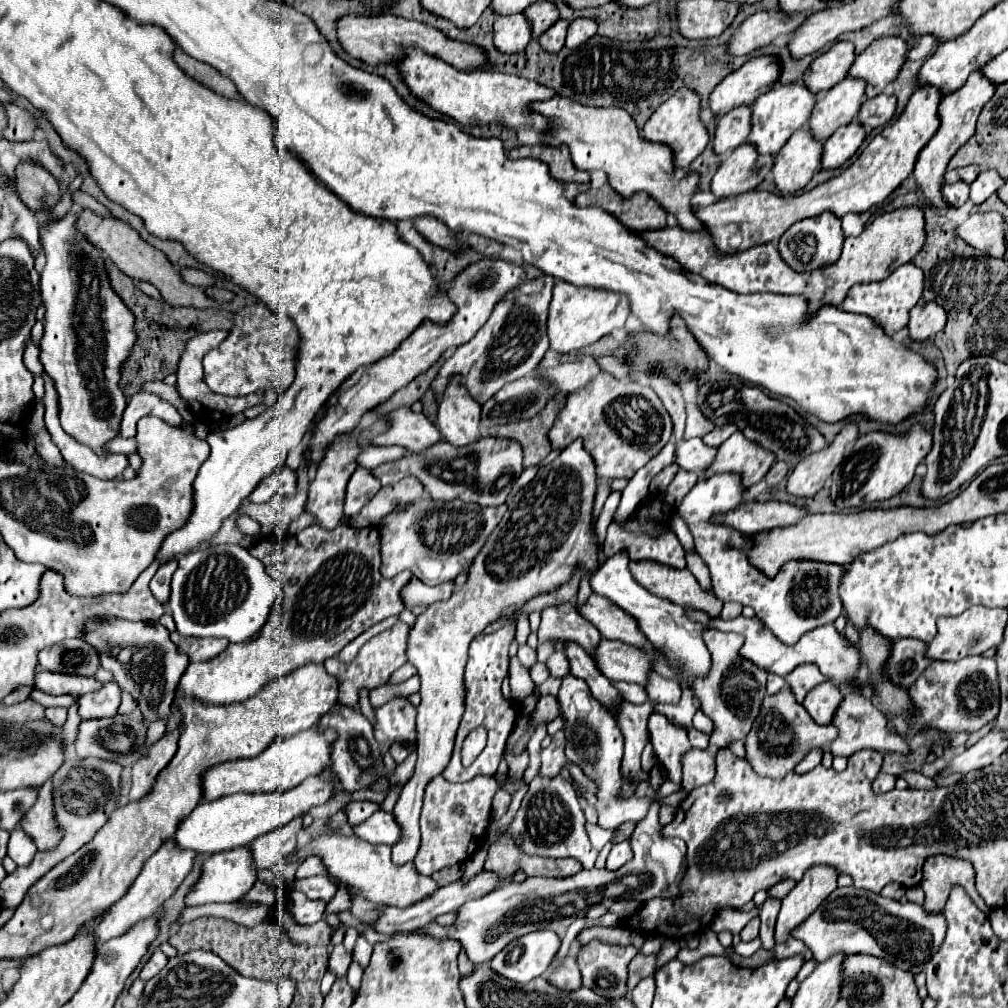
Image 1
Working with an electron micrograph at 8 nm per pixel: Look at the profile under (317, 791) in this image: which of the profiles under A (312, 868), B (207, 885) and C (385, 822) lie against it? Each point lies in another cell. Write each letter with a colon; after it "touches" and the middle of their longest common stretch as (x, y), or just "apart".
A: apart
B: touches (226, 850)
C: apart

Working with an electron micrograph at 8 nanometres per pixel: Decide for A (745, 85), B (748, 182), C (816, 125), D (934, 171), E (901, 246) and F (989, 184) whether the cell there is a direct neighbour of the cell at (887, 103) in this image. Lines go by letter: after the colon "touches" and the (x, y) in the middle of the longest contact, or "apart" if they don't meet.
A: apart
B: apart
C: touches (858, 108)
D: apart
E: apart
F: apart

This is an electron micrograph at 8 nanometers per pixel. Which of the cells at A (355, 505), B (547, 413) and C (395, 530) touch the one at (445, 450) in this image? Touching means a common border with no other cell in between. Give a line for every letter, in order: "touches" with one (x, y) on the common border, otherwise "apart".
A: touches (376, 478)
B: touches (511, 439)
C: touches (465, 501)

